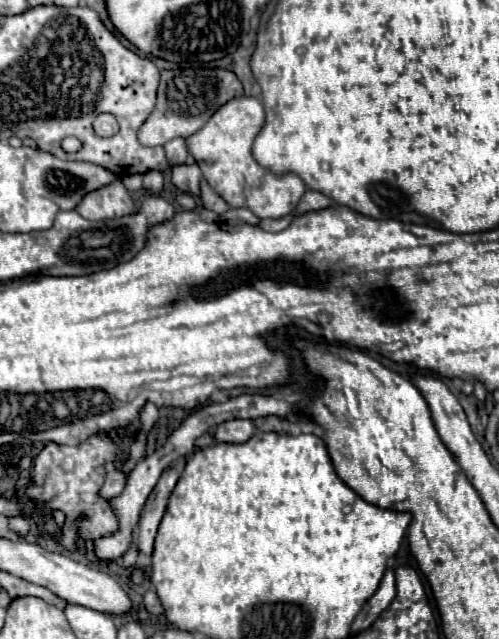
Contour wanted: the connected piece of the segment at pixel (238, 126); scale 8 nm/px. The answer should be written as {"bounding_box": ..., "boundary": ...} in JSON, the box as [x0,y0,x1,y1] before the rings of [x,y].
{"bounding_box":[187,96,305,218],"boundary":[[[241,96],[221,106],[211,120],[187,138],[189,154],[195,156],[209,186],[233,208],[249,208],[259,218],[283,218],[291,214],[305,194],[305,184],[295,174],[277,176],[259,166],[251,156],[251,144],[265,124],[263,104],[253,96]]]}

